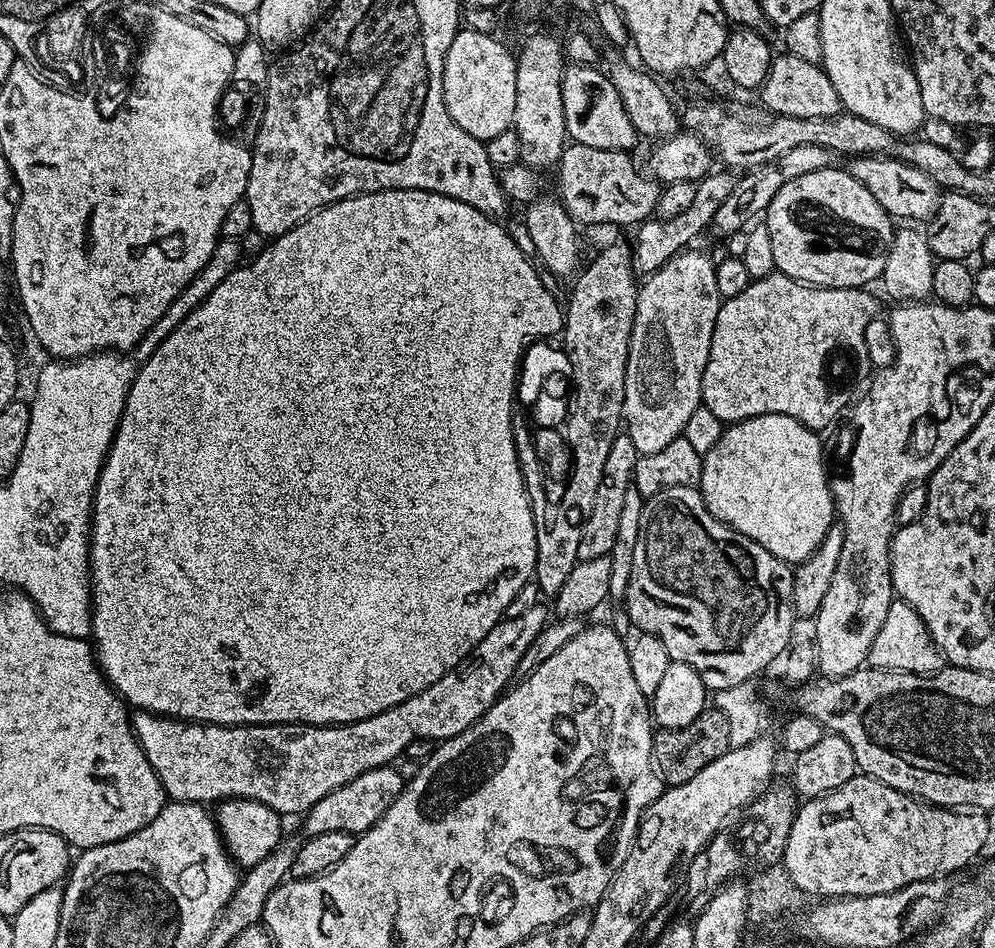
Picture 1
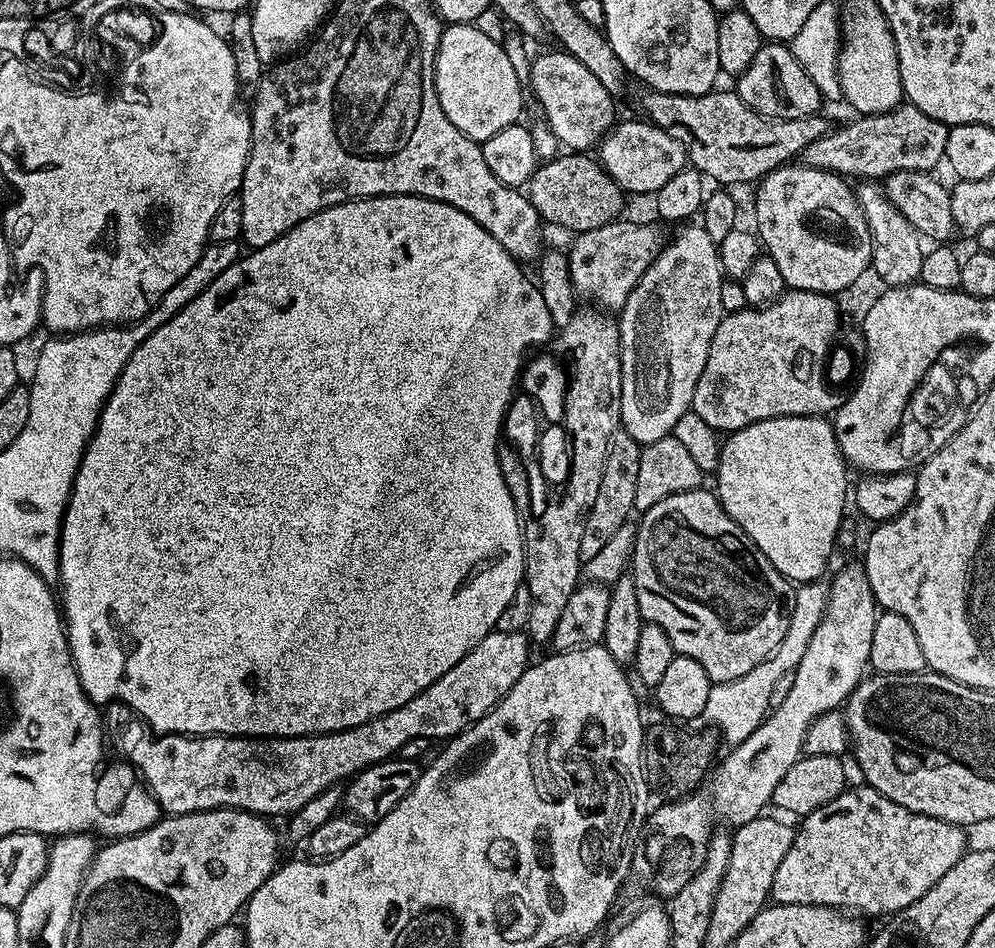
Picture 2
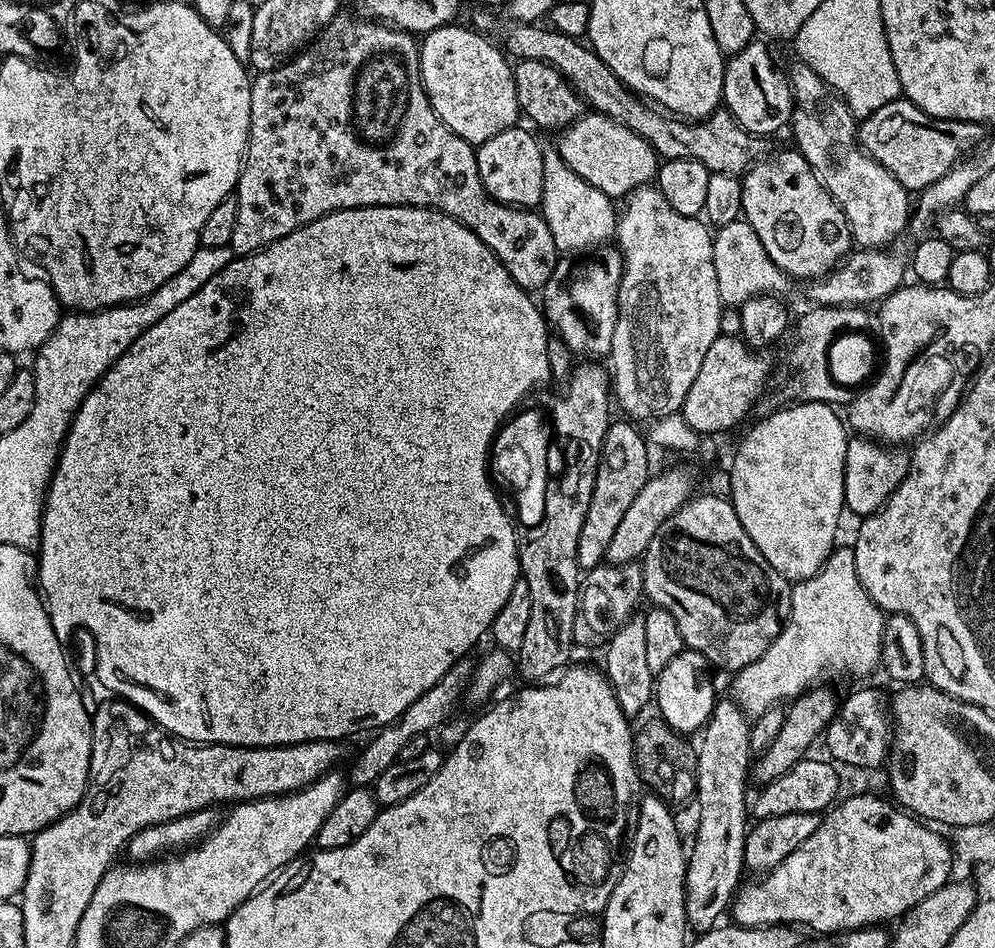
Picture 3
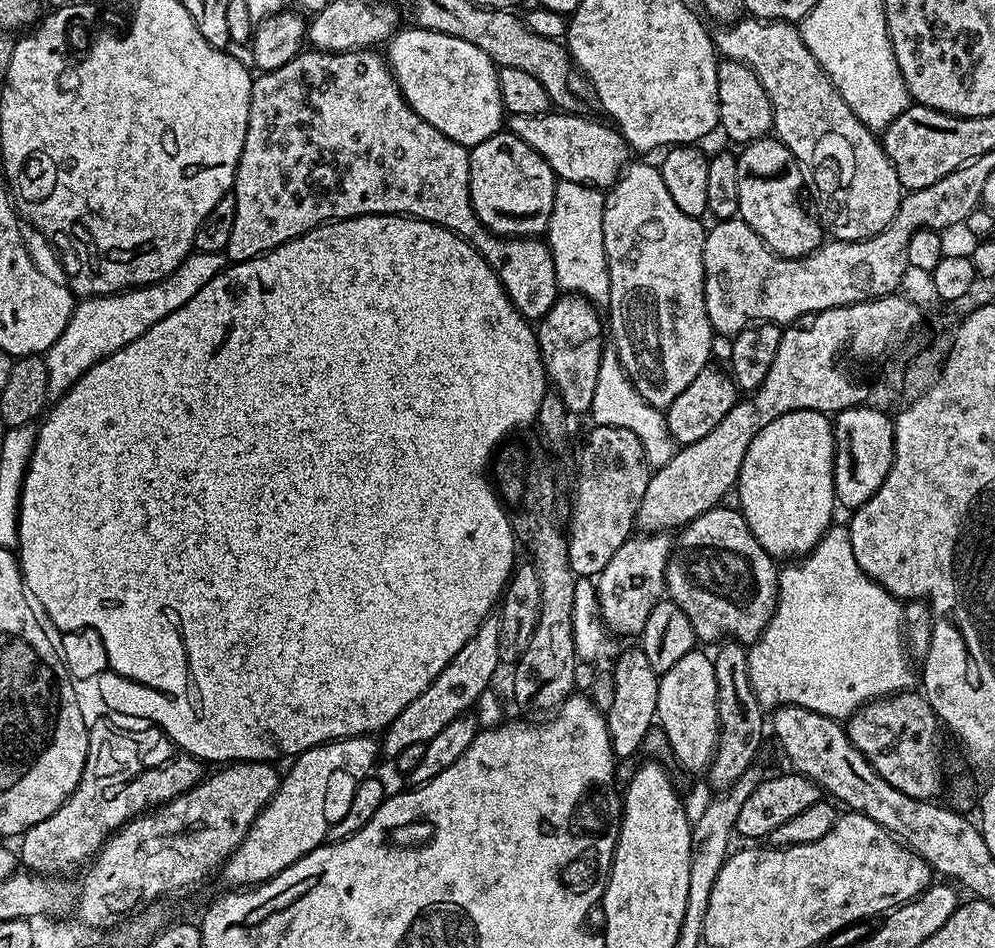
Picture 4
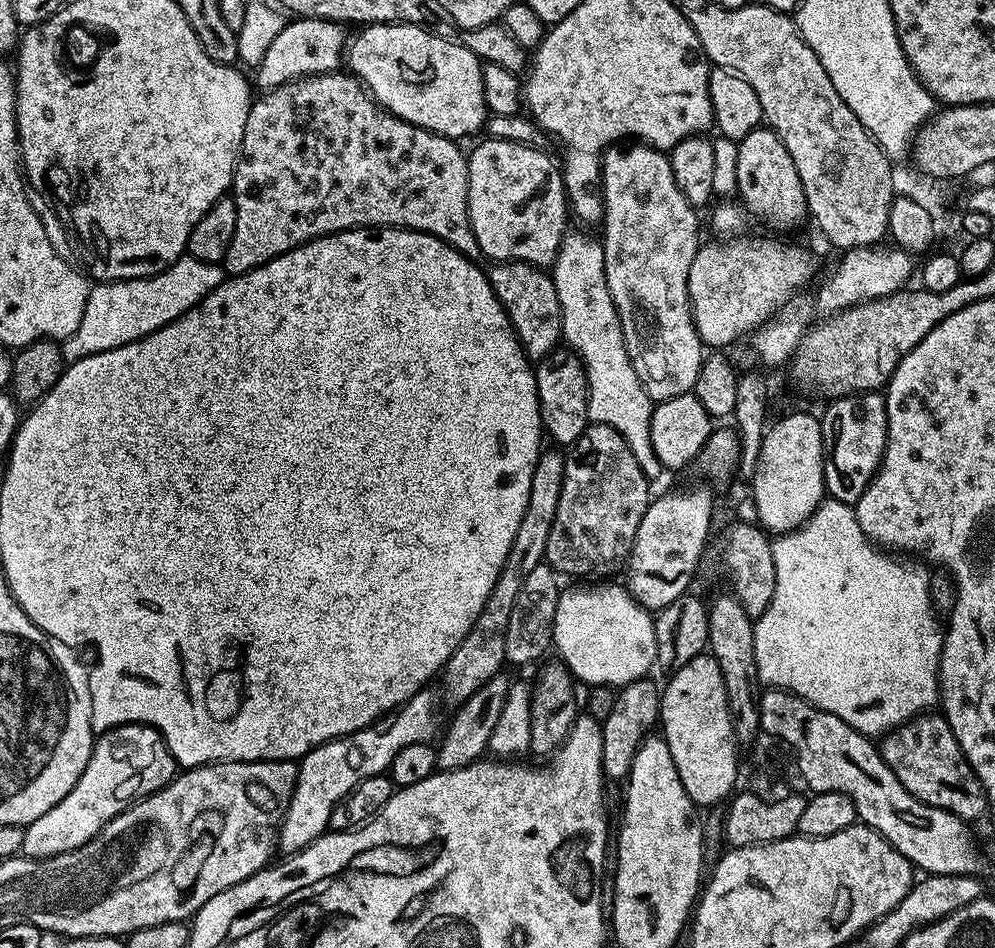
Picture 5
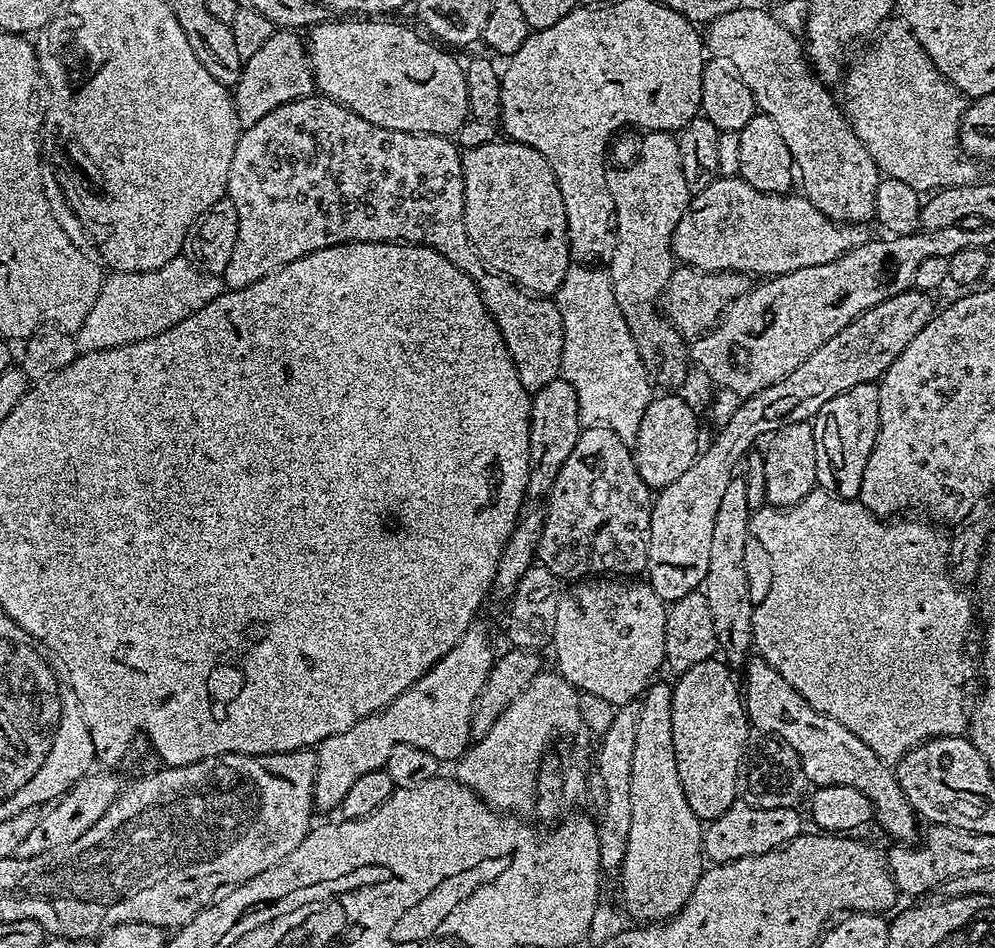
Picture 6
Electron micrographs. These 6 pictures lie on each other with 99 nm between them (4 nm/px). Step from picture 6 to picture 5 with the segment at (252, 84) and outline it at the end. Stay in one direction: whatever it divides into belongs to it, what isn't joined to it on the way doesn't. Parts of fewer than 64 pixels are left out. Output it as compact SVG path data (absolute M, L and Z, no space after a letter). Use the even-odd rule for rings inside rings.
M289 19L278 34L278 38L270 42L270 50L266 50L266 58L262 58L262 62L255 65L255 87L260 90L271 90L283 84L302 80L305 76L320 76L324 72L337 71L346 52L344 32L346 32L345 25L335 24L329 20Z

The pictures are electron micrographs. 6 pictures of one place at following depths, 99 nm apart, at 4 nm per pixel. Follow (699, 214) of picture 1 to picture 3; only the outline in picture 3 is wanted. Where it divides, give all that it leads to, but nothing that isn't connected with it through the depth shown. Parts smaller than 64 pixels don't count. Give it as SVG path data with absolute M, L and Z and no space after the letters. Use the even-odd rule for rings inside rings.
M615 247L608 248L597 260L592 260L589 264L584 264L573 276L568 276L560 284L562 278L559 271L550 274L550 282L542 290L542 311L555 335L566 344L569 353L576 358L604 358L611 353L612 341L616 339L614 326L618 318L618 290L620 289L620 279L624 273L624 258Z

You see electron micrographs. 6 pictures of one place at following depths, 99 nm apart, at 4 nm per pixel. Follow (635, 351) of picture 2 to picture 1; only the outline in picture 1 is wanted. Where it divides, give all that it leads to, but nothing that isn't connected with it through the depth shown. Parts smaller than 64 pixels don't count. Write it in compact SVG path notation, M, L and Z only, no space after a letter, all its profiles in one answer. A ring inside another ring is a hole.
M685 250L664 267L647 277L639 285L634 310L634 326L630 334L630 350L626 362L626 394L624 395L623 427L637 453L644 456L663 450L670 442L684 435L684 427L694 410L702 404L702 374L706 370L706 358L710 358L710 342L714 334L714 322L722 297L718 294L716 264L700 252Z

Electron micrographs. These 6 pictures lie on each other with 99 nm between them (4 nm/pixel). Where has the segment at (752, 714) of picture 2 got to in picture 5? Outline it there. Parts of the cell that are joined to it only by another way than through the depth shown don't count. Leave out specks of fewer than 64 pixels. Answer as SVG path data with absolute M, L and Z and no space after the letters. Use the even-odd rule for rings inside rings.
M831 498L821 500L814 514L810 514L810 518L801 528L777 535L772 540L772 553L776 575L774 598L770 598L770 606L766 606L766 610L754 624L754 658L758 666L761 685L769 689L782 688L785 692L792 692L807 704L813 704L814 707L824 712L842 718L842 722L846 722L851 728L869 738L883 737L893 728L900 728L906 721L925 715L929 710L937 707L940 698L940 655L944 645L945 629L941 621L939 624L935 614L932 613L934 605L928 591L933 581L925 565L919 559L901 558L873 544L862 530L862 526L858 526L858 518L853 505L843 504Z

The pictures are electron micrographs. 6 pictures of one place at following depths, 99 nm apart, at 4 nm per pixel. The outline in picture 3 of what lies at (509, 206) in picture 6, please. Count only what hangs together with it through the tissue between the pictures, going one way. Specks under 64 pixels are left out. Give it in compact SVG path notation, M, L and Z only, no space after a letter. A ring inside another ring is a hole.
M520 127L507 128L479 145L476 148L476 161L482 186L493 200L497 200L499 204L508 204L511 208L532 210L539 205L542 198L543 147L541 142Z

